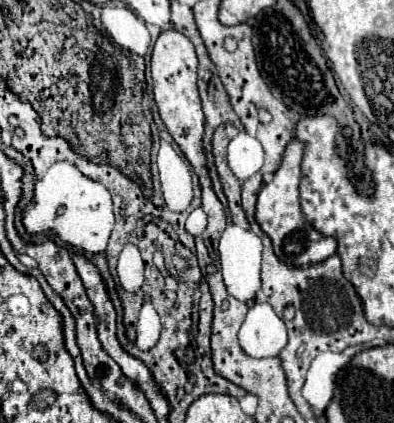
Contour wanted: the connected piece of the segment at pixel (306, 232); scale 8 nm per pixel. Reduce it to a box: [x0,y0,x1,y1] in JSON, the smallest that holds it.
[257,139,337,265]

